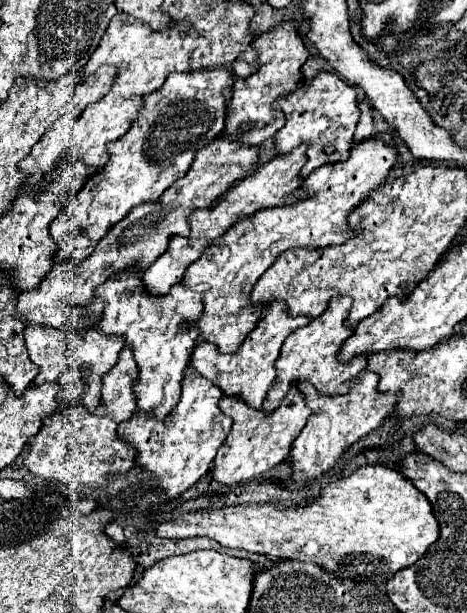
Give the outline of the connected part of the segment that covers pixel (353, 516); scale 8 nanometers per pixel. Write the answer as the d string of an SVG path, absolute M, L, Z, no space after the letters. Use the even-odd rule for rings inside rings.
M362 465L350 477L326 485L318 493L318 497L306 501L306 505L282 505L274 501L256 505L232 505L218 511L186 513L174 519L174 523L154 521L152 529L158 537L166 539L188 539L204 535L222 543L222 547L244 549L276 559L290 557L298 561L312 561L338 577L352 577L354 571L362 571L372 583L384 585L384 581L388 581L388 577L392 577L396 571L416 563L438 539L438 521L434 521L432 515L434 513L430 509L430 503L426 501L426 495L420 493L410 481L406 481L406 477L400 477L400 471L386 465Z

